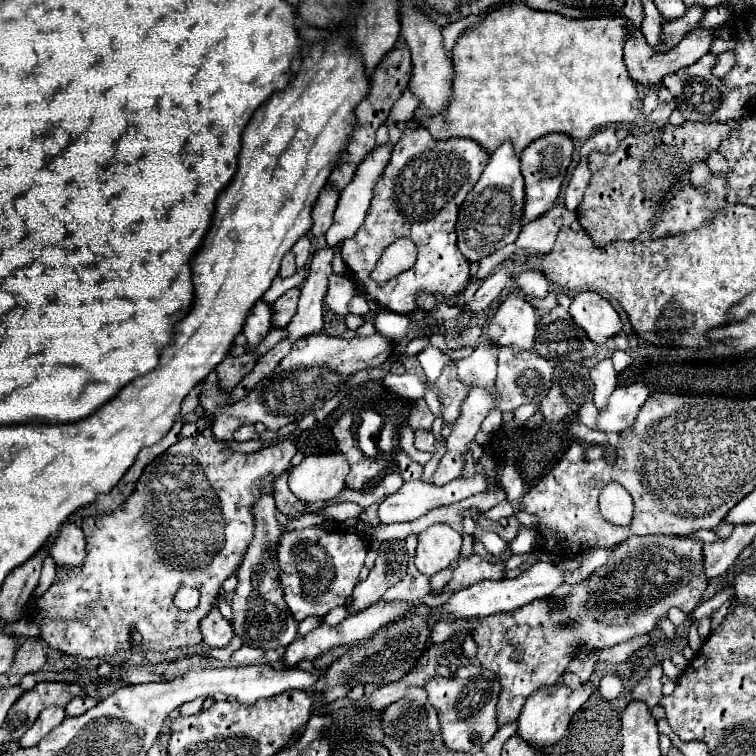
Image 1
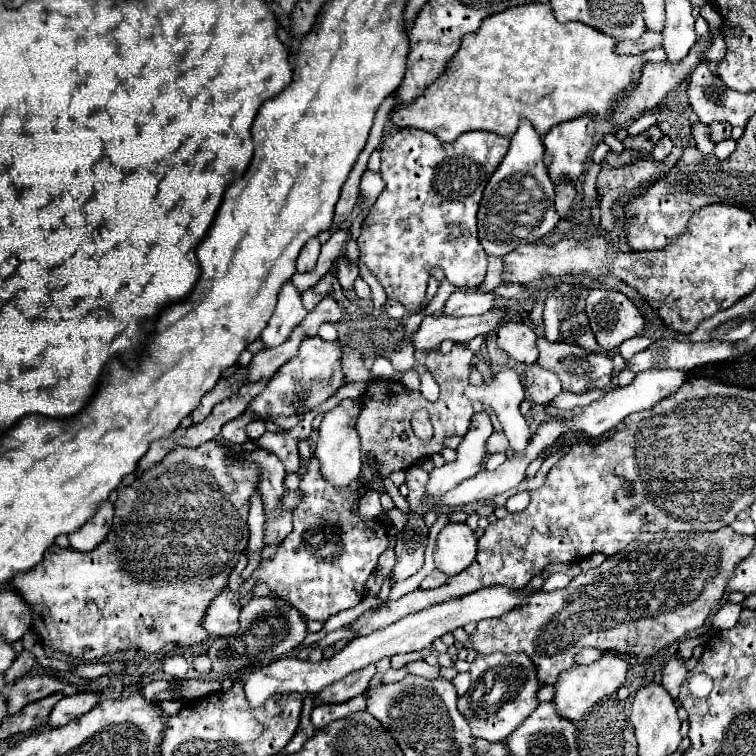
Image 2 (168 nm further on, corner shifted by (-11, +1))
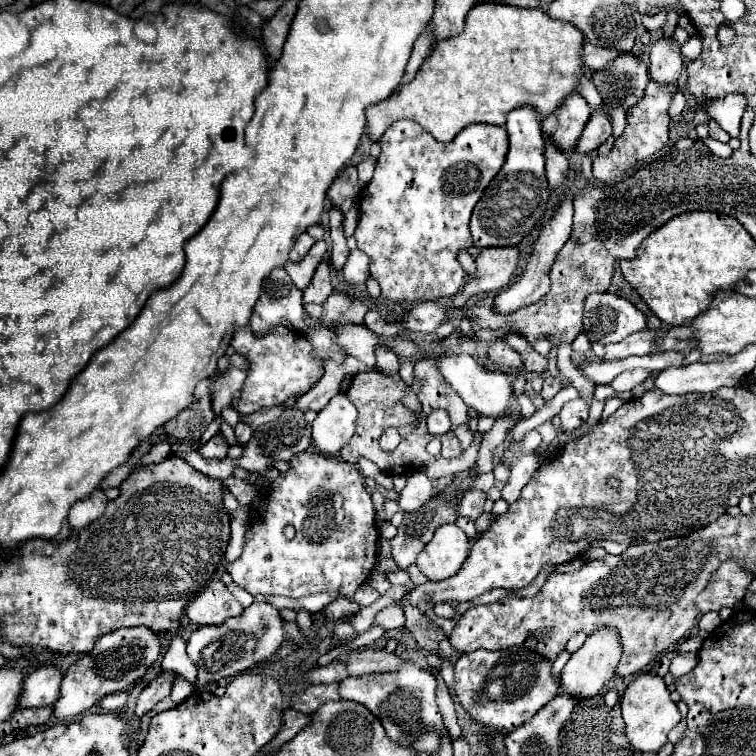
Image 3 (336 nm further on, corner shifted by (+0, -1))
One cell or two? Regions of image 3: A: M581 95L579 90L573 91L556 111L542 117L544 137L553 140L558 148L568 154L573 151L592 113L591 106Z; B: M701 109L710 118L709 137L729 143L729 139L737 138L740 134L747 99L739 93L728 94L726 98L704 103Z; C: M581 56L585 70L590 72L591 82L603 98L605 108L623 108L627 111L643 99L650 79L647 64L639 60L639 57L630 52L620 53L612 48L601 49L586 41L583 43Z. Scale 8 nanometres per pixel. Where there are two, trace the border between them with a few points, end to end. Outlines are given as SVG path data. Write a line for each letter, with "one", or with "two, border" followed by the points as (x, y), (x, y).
A: one
B: two, border (710, 120), (713, 119), (731, 137)
C: two, border (620, 54), (597, 70), (590, 72)

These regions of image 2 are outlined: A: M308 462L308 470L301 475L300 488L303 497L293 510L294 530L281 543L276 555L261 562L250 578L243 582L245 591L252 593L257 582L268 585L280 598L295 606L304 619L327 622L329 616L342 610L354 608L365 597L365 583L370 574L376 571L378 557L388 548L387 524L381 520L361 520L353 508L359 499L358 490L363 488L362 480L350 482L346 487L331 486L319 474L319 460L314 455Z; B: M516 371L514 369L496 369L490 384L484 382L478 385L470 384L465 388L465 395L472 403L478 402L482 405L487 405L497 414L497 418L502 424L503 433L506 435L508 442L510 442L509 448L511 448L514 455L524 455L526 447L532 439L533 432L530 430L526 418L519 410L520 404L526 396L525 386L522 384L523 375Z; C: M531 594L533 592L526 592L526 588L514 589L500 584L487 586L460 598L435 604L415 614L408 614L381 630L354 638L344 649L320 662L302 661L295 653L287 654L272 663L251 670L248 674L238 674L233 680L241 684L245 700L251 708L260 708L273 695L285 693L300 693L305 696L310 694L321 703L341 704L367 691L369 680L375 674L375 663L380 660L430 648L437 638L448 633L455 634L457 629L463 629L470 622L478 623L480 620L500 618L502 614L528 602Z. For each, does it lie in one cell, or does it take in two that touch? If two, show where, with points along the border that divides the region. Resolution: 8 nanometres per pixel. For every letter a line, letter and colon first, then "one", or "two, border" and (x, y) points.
A: one
B: one
C: two, border (374, 665), (368, 664), (351, 672), (322, 689), (316, 697)

